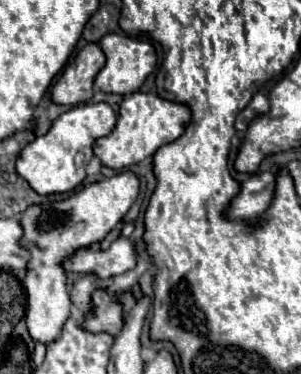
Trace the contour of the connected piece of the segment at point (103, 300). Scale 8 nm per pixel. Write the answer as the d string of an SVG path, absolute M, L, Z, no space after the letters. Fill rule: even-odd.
M97 288L91 294L91 310L85 314L81 326L85 326L85 330L93 334L107 332L111 336L117 336L121 332L123 320L125 320L123 304L107 290Z

